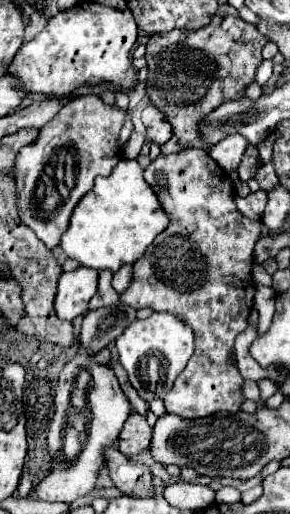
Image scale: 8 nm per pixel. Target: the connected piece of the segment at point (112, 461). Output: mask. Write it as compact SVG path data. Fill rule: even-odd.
M109 448L105 452L105 464L109 468L115 488L119 488L121 494L127 494L133 498L155 496L155 488L151 482L153 476L151 476L149 466L133 462L133 460L125 458L119 450L113 450L113 448Z

